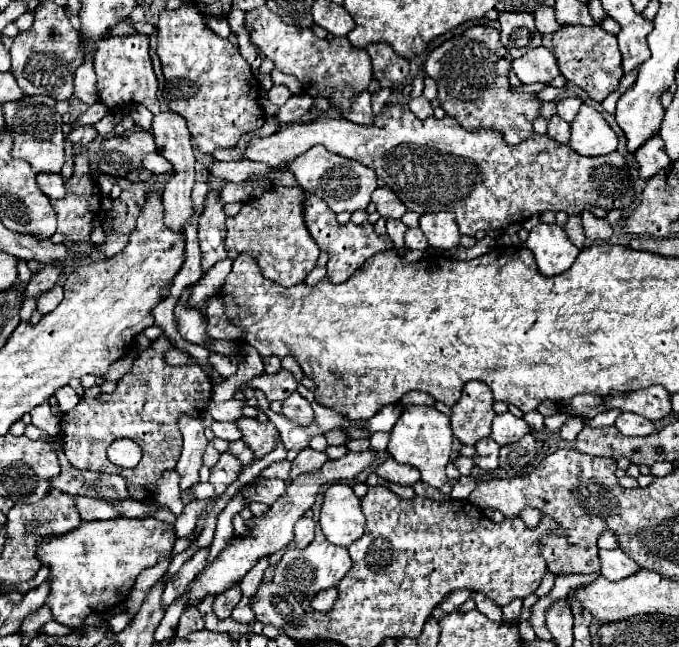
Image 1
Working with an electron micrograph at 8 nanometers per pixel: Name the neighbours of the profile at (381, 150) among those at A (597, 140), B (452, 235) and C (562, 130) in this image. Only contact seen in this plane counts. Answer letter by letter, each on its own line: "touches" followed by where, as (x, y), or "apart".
A: touches (588, 155)
B: touches (447, 211)
C: touches (557, 141)

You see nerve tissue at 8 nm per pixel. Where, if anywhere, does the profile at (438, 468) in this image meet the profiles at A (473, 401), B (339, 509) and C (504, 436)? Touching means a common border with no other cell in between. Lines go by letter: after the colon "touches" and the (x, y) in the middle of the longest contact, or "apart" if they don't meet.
A: touches (451, 427)
B: apart
C: apart

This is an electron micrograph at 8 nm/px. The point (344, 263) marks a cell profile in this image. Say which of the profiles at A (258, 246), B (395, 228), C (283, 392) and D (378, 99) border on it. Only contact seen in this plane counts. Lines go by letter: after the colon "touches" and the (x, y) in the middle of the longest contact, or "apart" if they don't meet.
A: touches (306, 227)
B: touches (390, 240)
C: apart
D: apart

